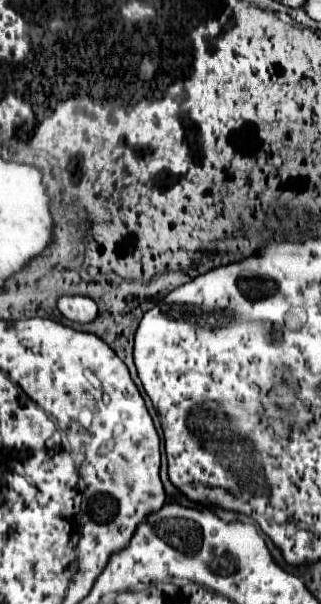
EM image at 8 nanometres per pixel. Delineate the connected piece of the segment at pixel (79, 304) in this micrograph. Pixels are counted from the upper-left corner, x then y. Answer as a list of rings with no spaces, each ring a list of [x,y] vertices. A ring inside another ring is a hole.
[[[60,297],[58,299],[58,309],[60,313],[74,321],[74,323],[92,323],[96,319],[96,313],[98,313],[98,307],[96,303],[90,299],[90,297]]]

